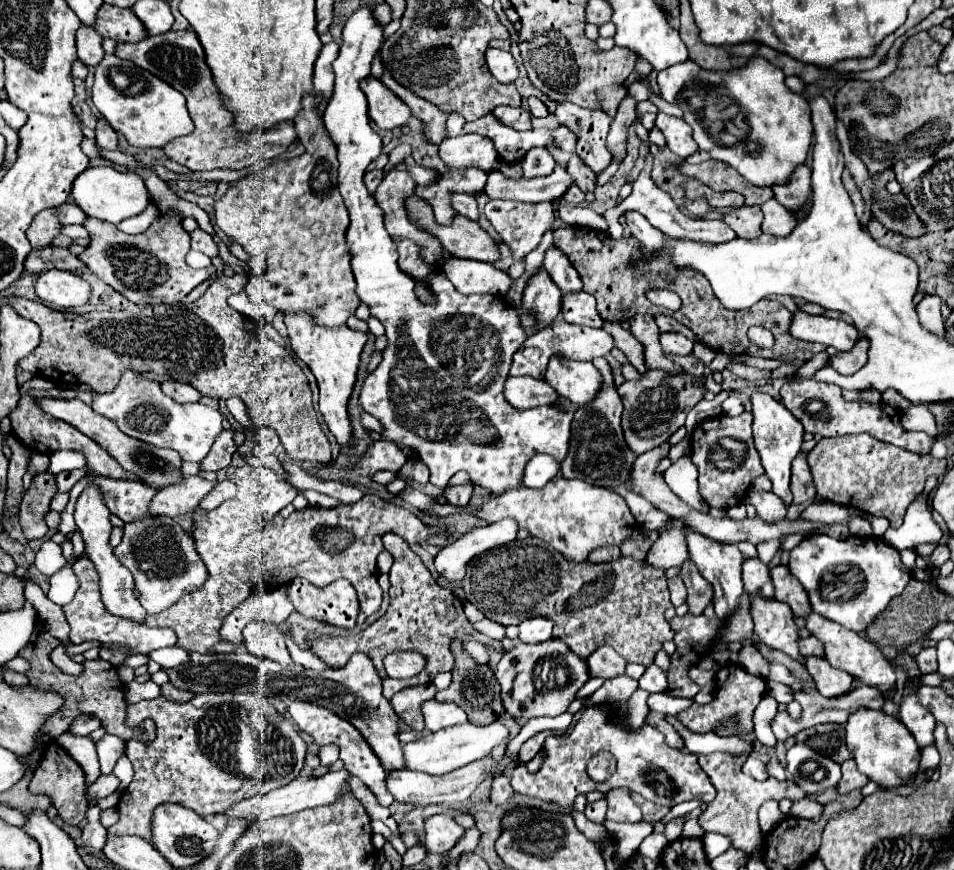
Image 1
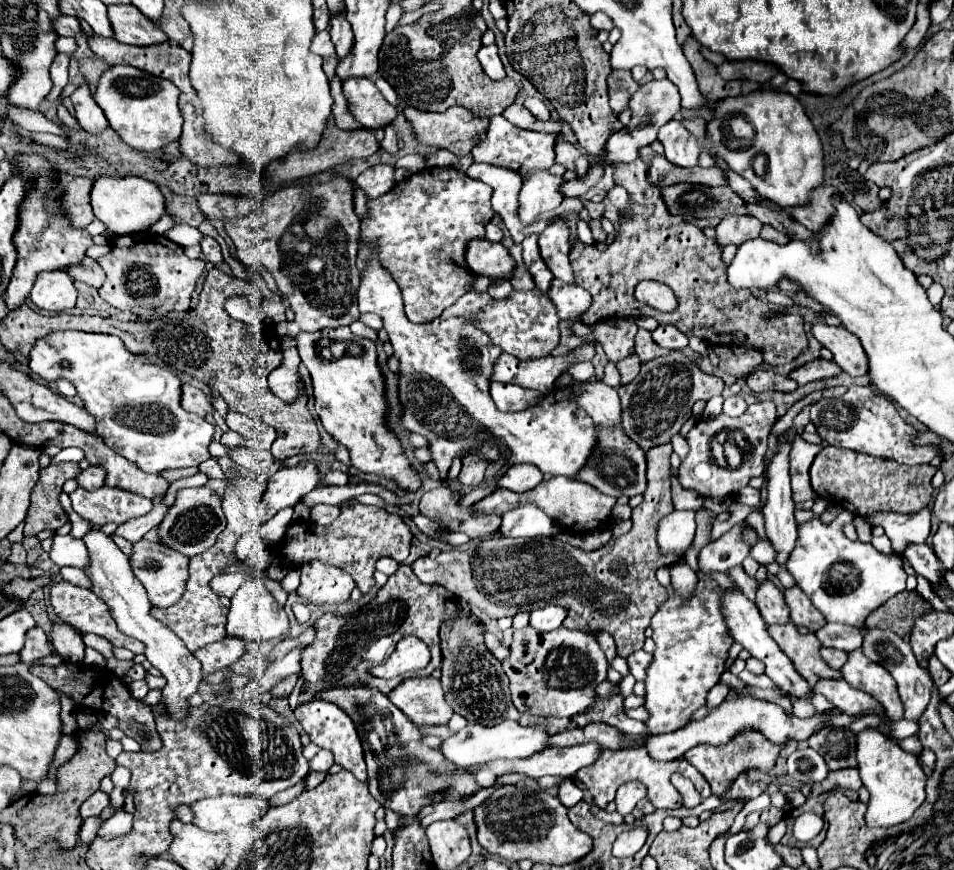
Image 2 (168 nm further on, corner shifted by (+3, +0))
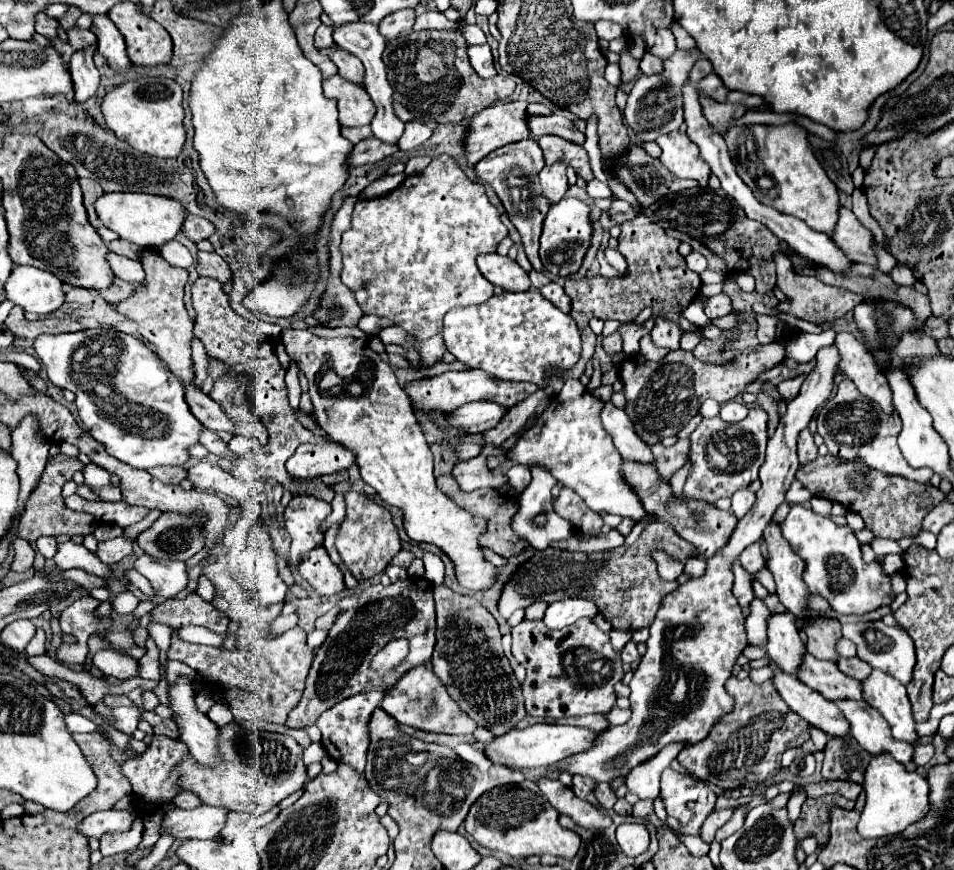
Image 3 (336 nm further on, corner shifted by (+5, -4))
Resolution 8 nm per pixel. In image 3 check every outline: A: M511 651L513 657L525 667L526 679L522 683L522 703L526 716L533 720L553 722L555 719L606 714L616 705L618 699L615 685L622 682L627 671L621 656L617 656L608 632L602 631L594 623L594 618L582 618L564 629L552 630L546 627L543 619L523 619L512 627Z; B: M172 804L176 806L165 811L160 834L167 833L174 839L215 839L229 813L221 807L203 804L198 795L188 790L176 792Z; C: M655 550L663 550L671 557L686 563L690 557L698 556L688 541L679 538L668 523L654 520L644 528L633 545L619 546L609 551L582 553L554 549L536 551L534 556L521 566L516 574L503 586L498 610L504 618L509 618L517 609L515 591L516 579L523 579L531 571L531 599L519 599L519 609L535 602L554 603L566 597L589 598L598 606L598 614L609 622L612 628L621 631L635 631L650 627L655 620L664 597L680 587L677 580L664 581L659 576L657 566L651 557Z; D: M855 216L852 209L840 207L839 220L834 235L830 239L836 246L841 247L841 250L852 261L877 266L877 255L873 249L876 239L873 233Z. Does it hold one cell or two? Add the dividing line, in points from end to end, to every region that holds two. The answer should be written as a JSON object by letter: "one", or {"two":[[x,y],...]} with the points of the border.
{"A":"one","B":{"two":[[203,805],[194,808],[180,808],[176,806]]},"C":"one","D":"one"}

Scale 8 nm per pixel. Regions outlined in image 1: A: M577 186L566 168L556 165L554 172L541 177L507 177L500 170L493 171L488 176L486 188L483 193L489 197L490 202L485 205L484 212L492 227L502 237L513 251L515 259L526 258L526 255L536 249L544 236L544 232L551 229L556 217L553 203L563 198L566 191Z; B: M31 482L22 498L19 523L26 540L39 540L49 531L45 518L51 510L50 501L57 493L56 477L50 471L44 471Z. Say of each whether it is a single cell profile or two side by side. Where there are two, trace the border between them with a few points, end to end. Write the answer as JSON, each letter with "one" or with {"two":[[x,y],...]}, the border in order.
{"A":{"two":[[490,200],[515,199],[553,202]]},"B":"one"}

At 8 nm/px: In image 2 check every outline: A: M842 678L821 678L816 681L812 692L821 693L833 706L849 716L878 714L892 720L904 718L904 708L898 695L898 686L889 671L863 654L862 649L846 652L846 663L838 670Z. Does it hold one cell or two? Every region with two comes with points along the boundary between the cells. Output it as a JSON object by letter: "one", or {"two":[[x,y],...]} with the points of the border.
{"A":{"two":[[842,678],[852,686],[863,690],[871,696],[882,707],[883,714]]}}

